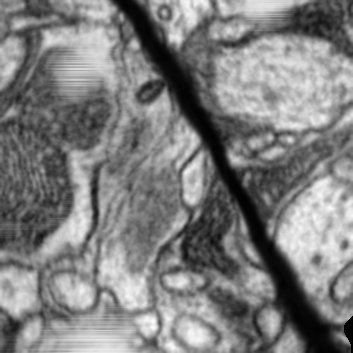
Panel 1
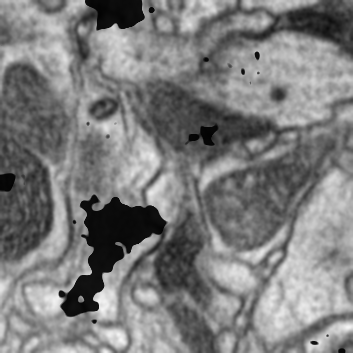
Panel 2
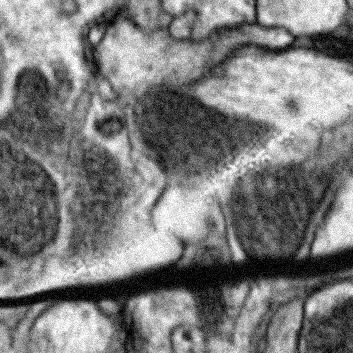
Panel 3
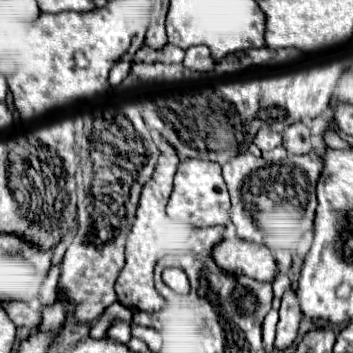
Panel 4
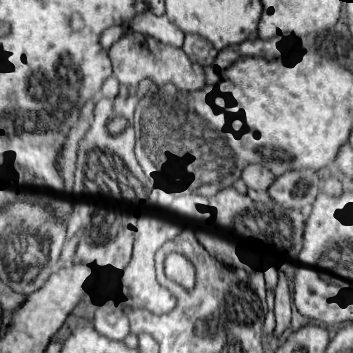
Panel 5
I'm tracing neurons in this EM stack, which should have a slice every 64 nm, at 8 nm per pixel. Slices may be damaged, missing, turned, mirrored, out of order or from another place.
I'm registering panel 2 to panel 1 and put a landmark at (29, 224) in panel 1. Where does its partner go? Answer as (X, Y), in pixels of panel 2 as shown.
(12, 243)

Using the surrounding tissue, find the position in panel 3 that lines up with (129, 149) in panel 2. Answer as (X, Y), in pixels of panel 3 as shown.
(133, 169)

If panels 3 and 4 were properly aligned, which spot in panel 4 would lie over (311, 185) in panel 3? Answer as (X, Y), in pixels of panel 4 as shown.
(306, 166)

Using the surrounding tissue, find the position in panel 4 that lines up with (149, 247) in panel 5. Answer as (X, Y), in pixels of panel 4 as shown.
(147, 256)

